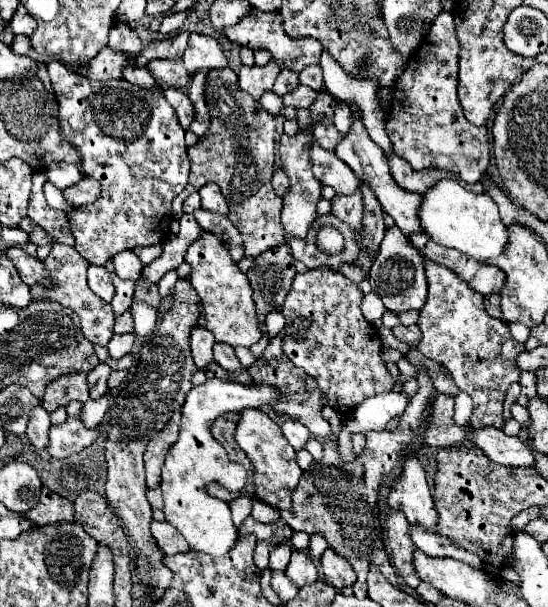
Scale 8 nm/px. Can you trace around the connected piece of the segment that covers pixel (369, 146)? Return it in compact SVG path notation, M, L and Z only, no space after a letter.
M357 117L355 123L351 125L349 135L345 135L345 137L337 143L337 147L335 147L333 153L335 153L341 161L345 161L345 163L351 167L351 171L355 173L355 177L357 177L363 185L369 185L369 187L373 189L373 193L375 193L377 201L381 203L383 211L389 213L389 215L395 219L395 225L403 231L403 235L421 231L421 225L417 225L417 205L421 205L421 195L411 193L411 191L405 191L405 189L401 189L401 187L393 181L393 177L391 177L391 173L389 173L389 167L387 167L387 157L385 157L385 153L381 151L381 147L377 147L377 145L371 141L371 137L367 135L367 131L365 131L365 127L363 127L363 121L361 121L359 117Z

